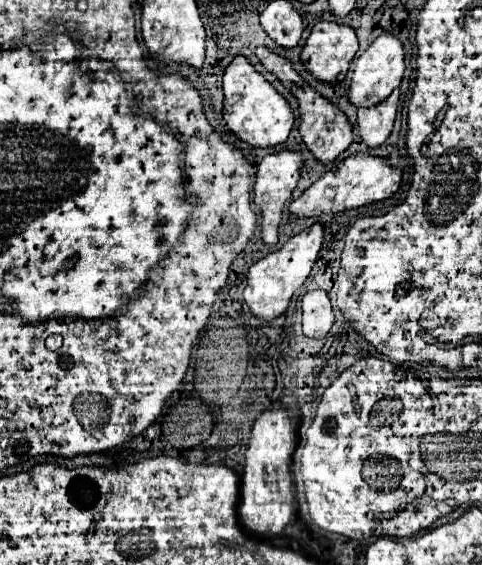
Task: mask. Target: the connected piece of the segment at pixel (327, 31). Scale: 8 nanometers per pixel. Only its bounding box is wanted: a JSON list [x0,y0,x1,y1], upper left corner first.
[301,20,357,84]

